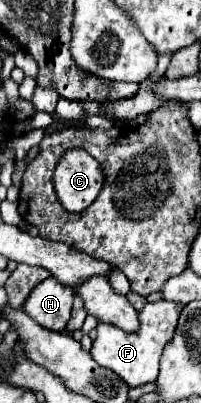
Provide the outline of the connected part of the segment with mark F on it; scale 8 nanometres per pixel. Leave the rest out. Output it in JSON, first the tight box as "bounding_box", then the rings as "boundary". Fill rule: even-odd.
{"bounding_box":[91,301,183,387],"boundary":[[[155,301],[155,303],[147,303],[141,311],[139,311],[139,331],[135,333],[125,333],[121,329],[117,329],[115,325],[97,325],[97,339],[93,341],[93,349],[91,349],[91,357],[115,371],[129,387],[139,387],[145,383],[155,383],[157,375],[159,375],[159,359],[161,353],[165,349],[165,345],[169,343],[169,339],[173,339],[175,335],[175,327],[177,327],[177,319],[181,313],[183,305],[177,301]]]}

